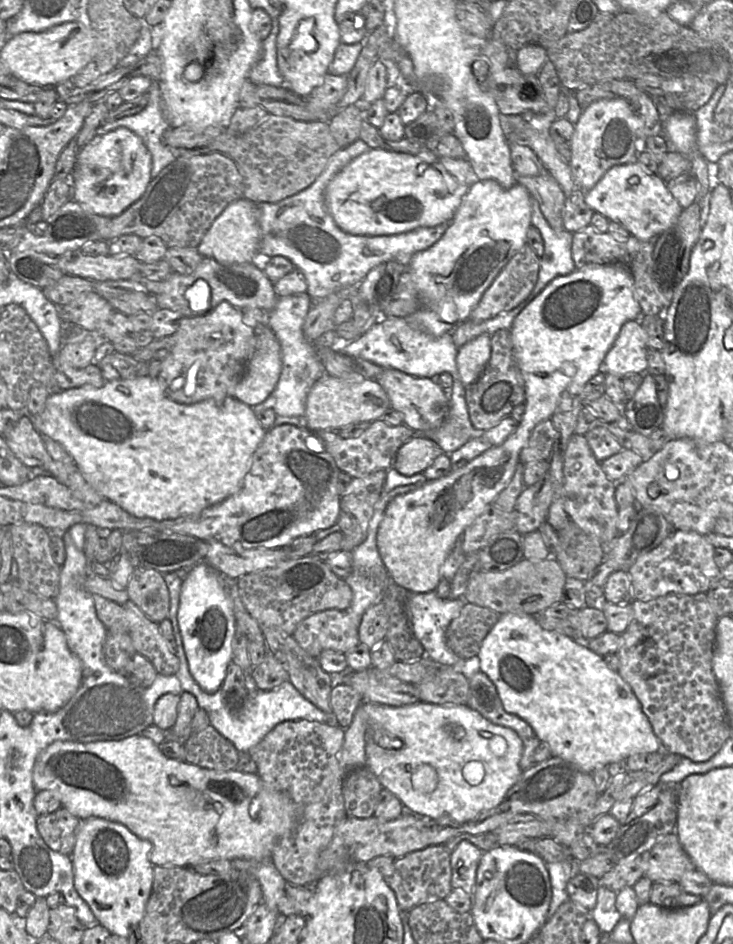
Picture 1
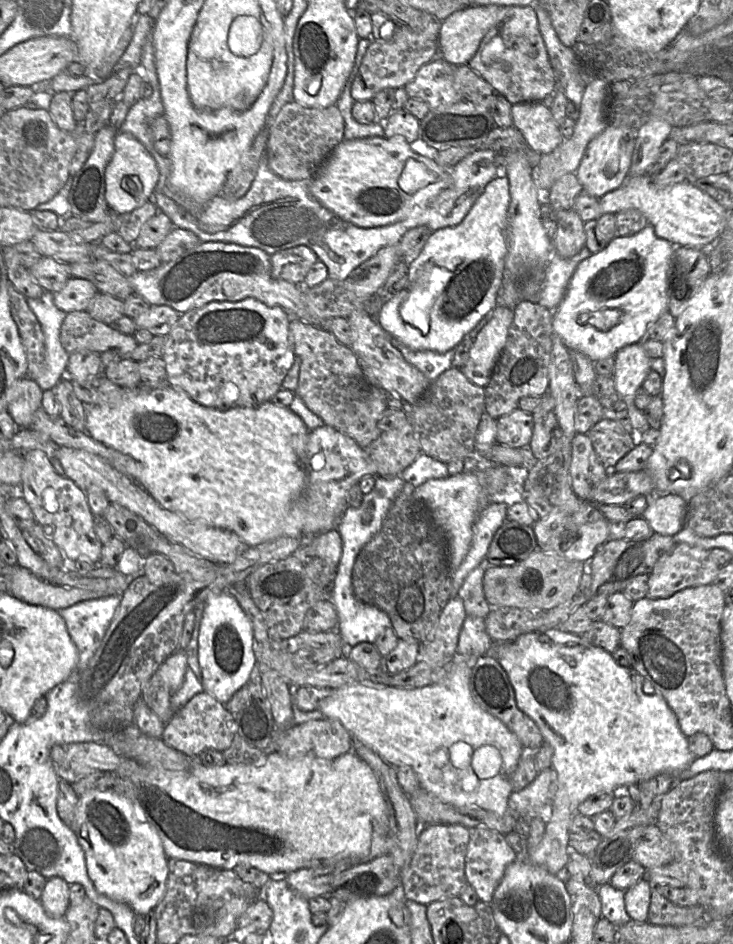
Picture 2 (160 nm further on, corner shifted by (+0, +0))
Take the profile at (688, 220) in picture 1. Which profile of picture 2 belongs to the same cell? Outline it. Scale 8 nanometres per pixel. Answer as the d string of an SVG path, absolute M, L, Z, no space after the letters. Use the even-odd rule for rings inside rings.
M676 246L667 273L668 311L675 318L711 273L704 249Z

